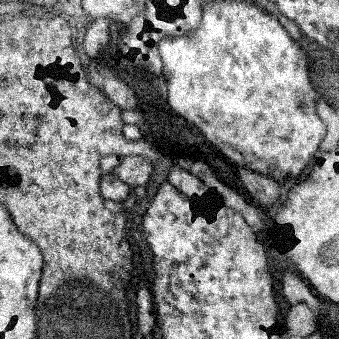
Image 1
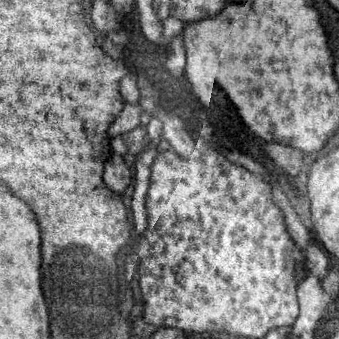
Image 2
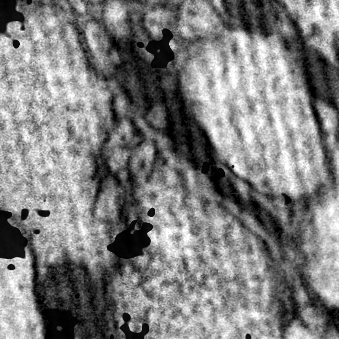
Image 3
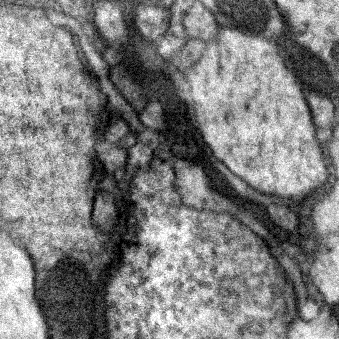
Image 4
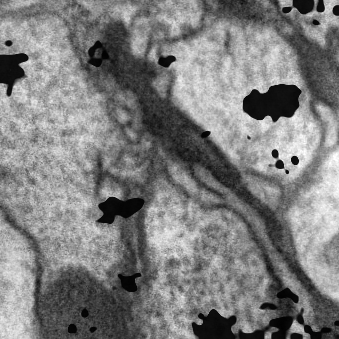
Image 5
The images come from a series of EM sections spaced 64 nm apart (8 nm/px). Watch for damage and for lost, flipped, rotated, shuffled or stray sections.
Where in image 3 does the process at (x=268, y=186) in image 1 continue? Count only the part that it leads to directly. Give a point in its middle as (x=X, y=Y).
(x=280, y=208)

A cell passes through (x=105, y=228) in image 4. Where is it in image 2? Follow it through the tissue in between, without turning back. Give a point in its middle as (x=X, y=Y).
(x=118, y=176)

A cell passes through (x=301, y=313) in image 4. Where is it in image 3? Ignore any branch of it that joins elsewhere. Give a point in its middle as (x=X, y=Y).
(x=315, y=315)

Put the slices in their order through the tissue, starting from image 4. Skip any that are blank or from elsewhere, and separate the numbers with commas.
4, 3, 2, 5, 1

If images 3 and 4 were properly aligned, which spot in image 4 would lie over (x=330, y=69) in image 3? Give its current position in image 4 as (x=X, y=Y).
(x=324, y=64)

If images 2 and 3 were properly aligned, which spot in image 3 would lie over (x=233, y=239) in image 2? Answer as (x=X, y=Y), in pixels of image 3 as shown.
(x=217, y=281)

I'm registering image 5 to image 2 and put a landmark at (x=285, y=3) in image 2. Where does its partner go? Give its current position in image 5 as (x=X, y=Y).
(x=259, y=42)

